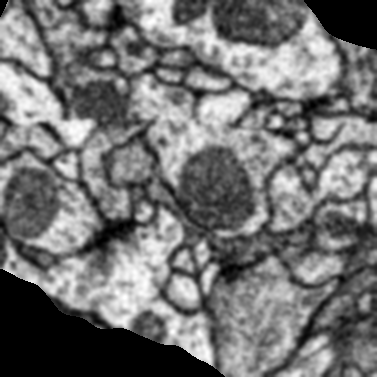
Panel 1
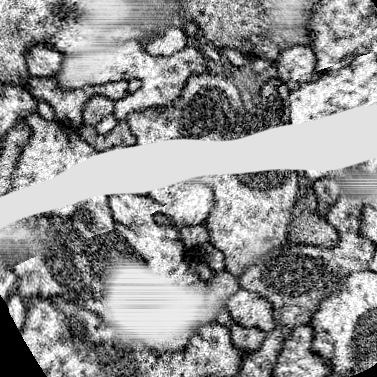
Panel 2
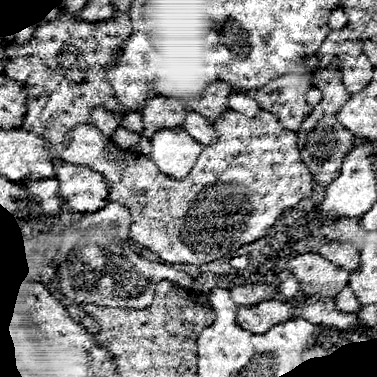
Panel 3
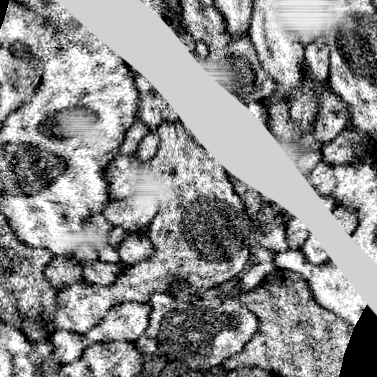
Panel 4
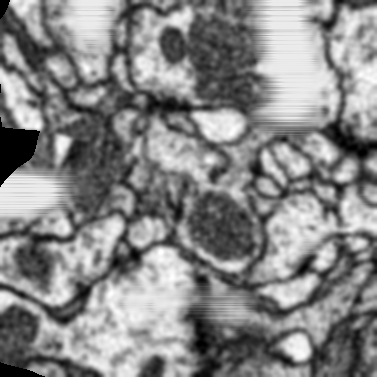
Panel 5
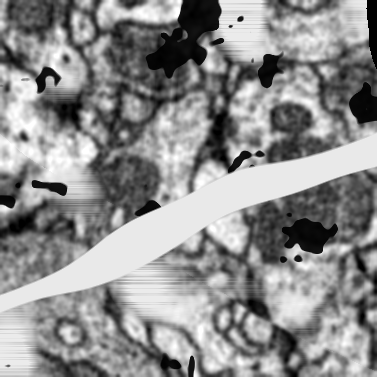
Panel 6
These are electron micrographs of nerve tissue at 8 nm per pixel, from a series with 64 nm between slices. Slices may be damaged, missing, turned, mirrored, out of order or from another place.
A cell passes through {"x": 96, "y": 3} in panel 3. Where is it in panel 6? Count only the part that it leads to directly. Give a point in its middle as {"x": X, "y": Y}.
{"x": 372, "y": 260}

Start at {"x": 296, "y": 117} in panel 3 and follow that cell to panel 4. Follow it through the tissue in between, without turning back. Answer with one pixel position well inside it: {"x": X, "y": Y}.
{"x": 156, "y": 101}

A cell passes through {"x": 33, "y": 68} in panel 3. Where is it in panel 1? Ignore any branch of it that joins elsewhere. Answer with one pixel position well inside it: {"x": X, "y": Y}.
{"x": 367, "y": 62}

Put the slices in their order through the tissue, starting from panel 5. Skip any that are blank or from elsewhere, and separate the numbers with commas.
5, 6, 2, 1, 4, 3

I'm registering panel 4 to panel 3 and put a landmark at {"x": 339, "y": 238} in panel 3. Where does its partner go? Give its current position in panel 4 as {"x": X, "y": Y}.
{"x": 321, "y": 113}

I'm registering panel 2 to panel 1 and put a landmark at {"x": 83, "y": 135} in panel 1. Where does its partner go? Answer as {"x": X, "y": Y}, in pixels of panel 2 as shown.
{"x": 350, "y": 276}

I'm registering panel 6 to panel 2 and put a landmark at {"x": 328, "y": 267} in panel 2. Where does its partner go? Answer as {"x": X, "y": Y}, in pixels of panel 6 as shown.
{"x": 135, "y": 65}

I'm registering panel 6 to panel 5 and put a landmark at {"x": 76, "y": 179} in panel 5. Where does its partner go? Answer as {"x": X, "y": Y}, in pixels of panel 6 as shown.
{"x": 121, "y": 34}

